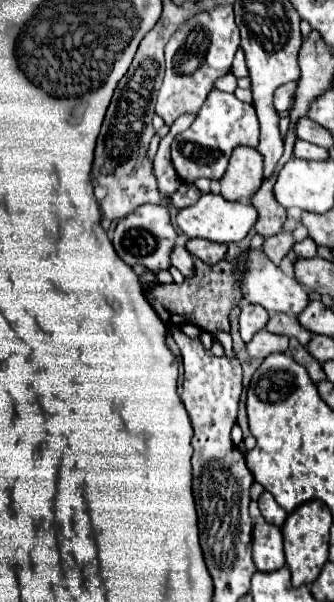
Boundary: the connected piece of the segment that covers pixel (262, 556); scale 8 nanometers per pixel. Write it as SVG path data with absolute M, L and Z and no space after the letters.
M250 504L250 516L254 522L252 528L252 556L254 556L254 564L260 572L274 572L278 568L282 568L284 562L284 540L282 540L282 530L274 524L268 524L258 506L256 510L252 510Z

